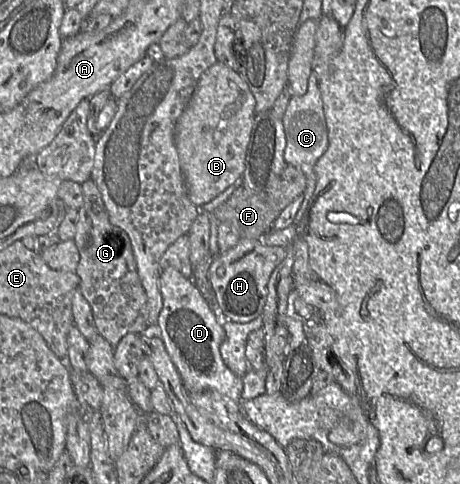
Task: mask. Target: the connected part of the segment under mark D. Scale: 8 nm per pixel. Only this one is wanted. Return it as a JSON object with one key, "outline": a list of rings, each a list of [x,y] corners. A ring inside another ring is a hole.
{"outline":[[[174,268],[162,270],[159,278],[159,290],[162,297],[162,308],[157,318],[159,336],[163,340],[167,353],[179,372],[185,387],[189,392],[216,392],[239,403],[244,402],[241,400],[243,377],[234,374],[225,365],[221,356],[220,346],[225,339],[223,319],[217,317],[211,304],[203,298],[191,278],[184,277]]]}

